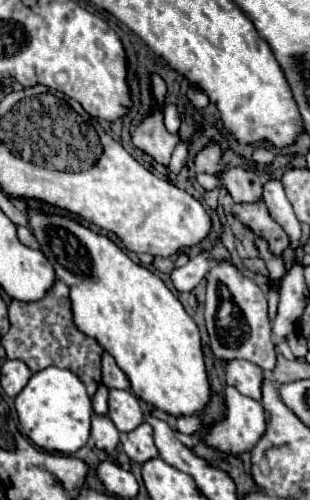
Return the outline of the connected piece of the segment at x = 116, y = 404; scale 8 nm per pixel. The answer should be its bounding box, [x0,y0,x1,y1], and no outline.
[108,389,142,431]

